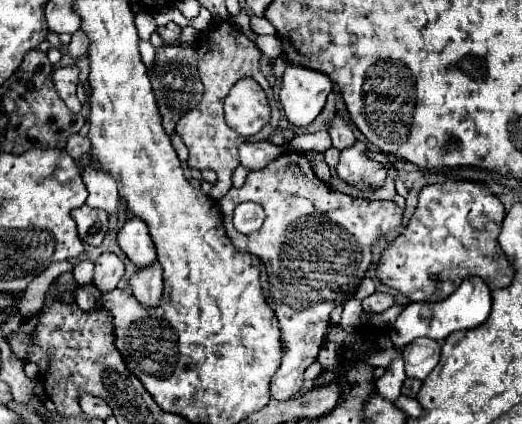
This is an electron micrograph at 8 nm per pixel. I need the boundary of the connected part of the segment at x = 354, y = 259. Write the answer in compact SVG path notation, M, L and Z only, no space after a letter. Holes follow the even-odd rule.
M284 153L278 159L274 159L270 165L266 165L264 169L248 173L246 183L240 189L230 189L228 195L218 201L218 205L224 213L226 233L236 245L236 249L248 251L260 257L260 261L266 265L266 273L270 281L270 295L266 297L266 301L274 309L280 321L282 345L284 345L282 365L272 377L270 395L272 399L278 399L278 401L292 399L302 389L306 367L316 361L318 351L322 349L326 341L332 309L336 305L342 305L348 299L348 293L350 293L350 299L354 297L354 291L358 289L360 281L364 279L370 267L372 243L378 237L386 235L388 231L400 227L402 209L390 201L364 201L364 199L356 199L350 195L330 191L328 185L314 175L308 159L302 153ZM244 201L260 203L266 213L264 225L256 233L250 233L250 235L238 233L232 225L234 209L238 203L244 203Z

